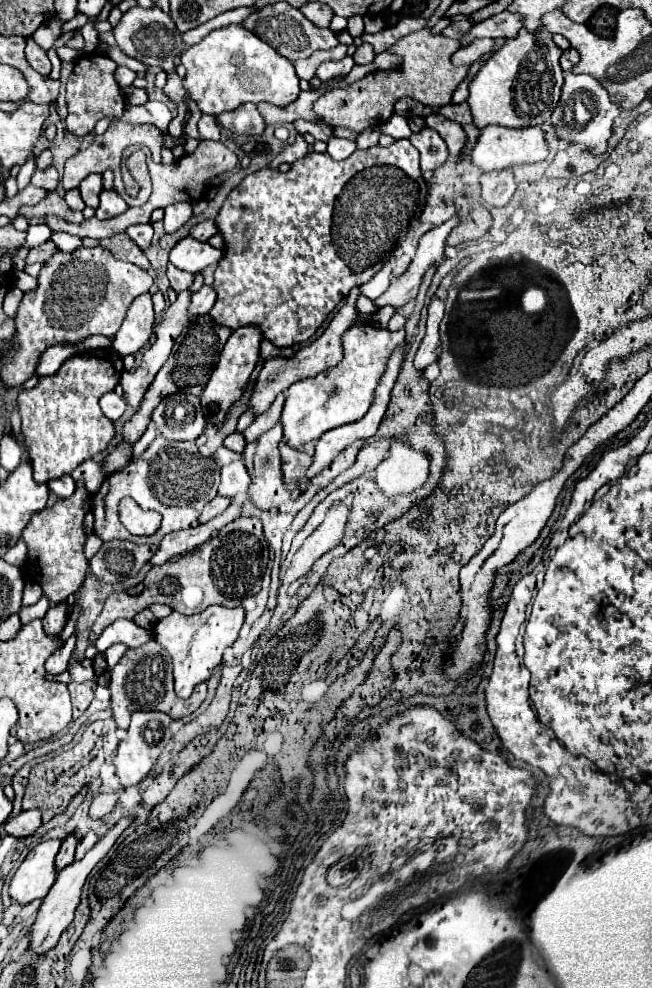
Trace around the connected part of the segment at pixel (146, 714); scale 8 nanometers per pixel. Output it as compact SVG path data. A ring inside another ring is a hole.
M135 711L131 715L131 725L127 729L127 737L119 743L119 749L115 755L115 767L117 767L117 775L119 775L123 787L137 785L151 771L151 767L159 759L163 747L171 739L171 729L169 729L171 723L173 723L173 719L169 715L163 715L161 711Z

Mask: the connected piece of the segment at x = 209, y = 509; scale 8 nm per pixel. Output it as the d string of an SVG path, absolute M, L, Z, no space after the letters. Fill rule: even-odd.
M217 495L215 499L211 499L207 505L205 505L205 509L203 509L203 513L199 515L199 523L207 523L209 519L213 519L213 517L217 517L219 513L223 513L227 507L229 507L229 503L231 503L231 499L227 499L227 497L221 497L221 495Z

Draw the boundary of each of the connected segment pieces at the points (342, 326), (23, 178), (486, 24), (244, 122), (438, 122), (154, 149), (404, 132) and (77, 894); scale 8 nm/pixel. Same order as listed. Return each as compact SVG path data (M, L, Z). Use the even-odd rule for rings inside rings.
M351 295L351 297L347 299L347 303L335 313L333 321L329 323L329 327L325 329L325 333L323 333L319 339L315 339L311 345L299 349L291 359L279 359L279 357L277 357L277 359L265 361L265 365L263 365L263 379L257 381L255 393L253 393L253 397L251 397L249 407L255 409L257 415L261 415L263 411L267 411L267 409L271 407L271 403L275 401L275 397L277 397L279 393L287 391L295 381L301 381L303 377L315 377L317 373L321 373L321 371L325 371L325 369L329 369L329 367L335 367L335 365L343 359L341 335L353 325L355 317L357 317L357 311L355 311L355 295Z
M31 153L31 155L27 157L27 163L25 163L25 165L21 165L21 171L19 171L19 175L17 175L19 189L23 189L23 187L27 187L27 185L29 185L29 179L31 179L33 171L35 171L35 155Z
M503 11L503 13L497 13L497 15L489 17L489 19L485 19L485 21L481 21L479 25L475 23L459 39L459 47L471 45L471 41L481 39L481 37L491 37L491 39L503 37L503 39L509 39L509 37L515 37L521 27L523 27L523 19L519 15L513 15L509 11Z
M245 103L235 111L227 111L219 115L217 121L235 135L261 135L265 131L265 121L255 103Z
M431 113L425 121L427 121L427 127L435 129L443 137L443 141L447 143L447 149L449 149L451 155L459 155L461 153L461 149L467 143L467 135L465 135L465 131L463 131L463 127L459 123L449 121L439 113Z
M113 123L103 135L97 135L95 141L87 147L81 149L79 153L75 153L70 157L64 168L63 186L66 191L77 187L87 175L91 173L103 173L105 169L113 169L113 173L117 175L117 169L121 165L121 153L125 147L129 145L147 145L151 149L151 156L155 163L161 162L161 149L163 146L163 135L160 130L153 125L129 125L129 123Z
M394 113L381 125L380 130L382 133L391 135L396 140L403 138L408 139L412 135L412 131L407 122L407 119Z
M121 819L81 861L75 861L71 867L67 867L67 869L63 869L63 871L57 873L57 879L55 879L53 887L49 889L47 897L43 899L43 903L41 903L41 907L39 907L39 913L37 913L37 919L35 919L35 923L33 923L31 937L29 937L29 947L33 949L33 953L35 953L37 957L47 955L47 951L51 951L51 949L57 947L61 933L63 933L63 931L71 925L71 921L73 921L73 913L75 913L75 907L77 907L79 901L81 901L81 889L83 889L83 885L85 885L87 875L89 875L91 869L107 855L107 851L113 847L113 843L117 841L117 837L119 837L129 825L131 825L131 819Z

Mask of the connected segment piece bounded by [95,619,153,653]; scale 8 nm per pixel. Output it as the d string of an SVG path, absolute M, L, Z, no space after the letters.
M119 619L115 623L111 623L103 635L97 639L95 647L99 653L103 653L107 647L111 647L113 643L123 643L127 647L141 647L143 643L147 643L153 637L153 633L149 633L147 629L141 629L139 625L135 625L133 621L125 621Z

